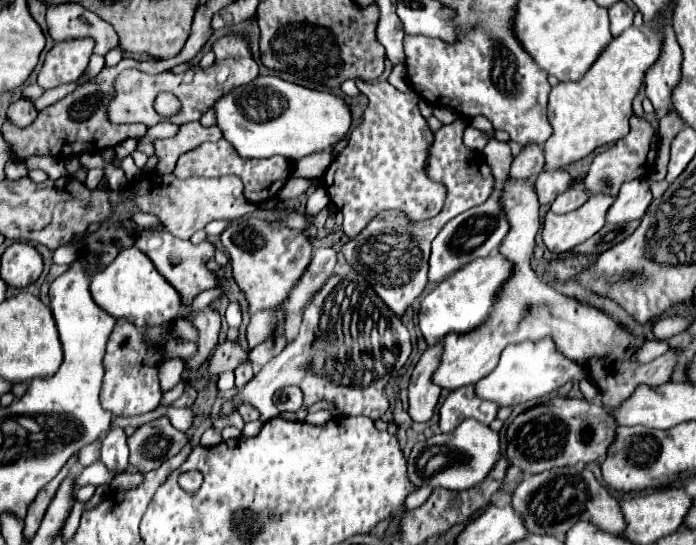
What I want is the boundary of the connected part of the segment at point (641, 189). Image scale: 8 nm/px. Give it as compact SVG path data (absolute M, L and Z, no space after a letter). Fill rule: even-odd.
M632 180L620 188L616 202L610 206L606 214L606 222L624 224L630 220L638 220L646 214L652 202L652 192L648 180Z

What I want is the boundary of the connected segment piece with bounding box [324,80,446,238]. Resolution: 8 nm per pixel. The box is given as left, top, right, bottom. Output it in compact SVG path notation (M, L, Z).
M380 80L378 84L362 82L356 86L362 94L368 96L370 104L362 116L362 122L350 132L348 146L334 158L334 162L324 174L324 188L332 204L344 216L344 226L342 226L344 234L348 238L356 238L356 234L360 234L360 230L364 230L364 226L368 226L368 222L384 210L400 210L410 220L428 220L440 214L446 200L446 188L440 182L430 180L426 174L428 150L432 146L432 130L418 112L418 94L416 92L404 94L394 86L390 86L386 80Z

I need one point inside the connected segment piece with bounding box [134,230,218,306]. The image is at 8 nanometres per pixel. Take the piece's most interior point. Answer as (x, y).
(183, 264)

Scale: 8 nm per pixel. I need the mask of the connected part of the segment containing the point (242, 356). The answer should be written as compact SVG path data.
M224 342L224 344L218 346L208 372L218 376L218 374L222 374L226 370L234 370L238 364L244 364L246 360L248 360L246 350L242 350L242 347L238 346L236 342Z

